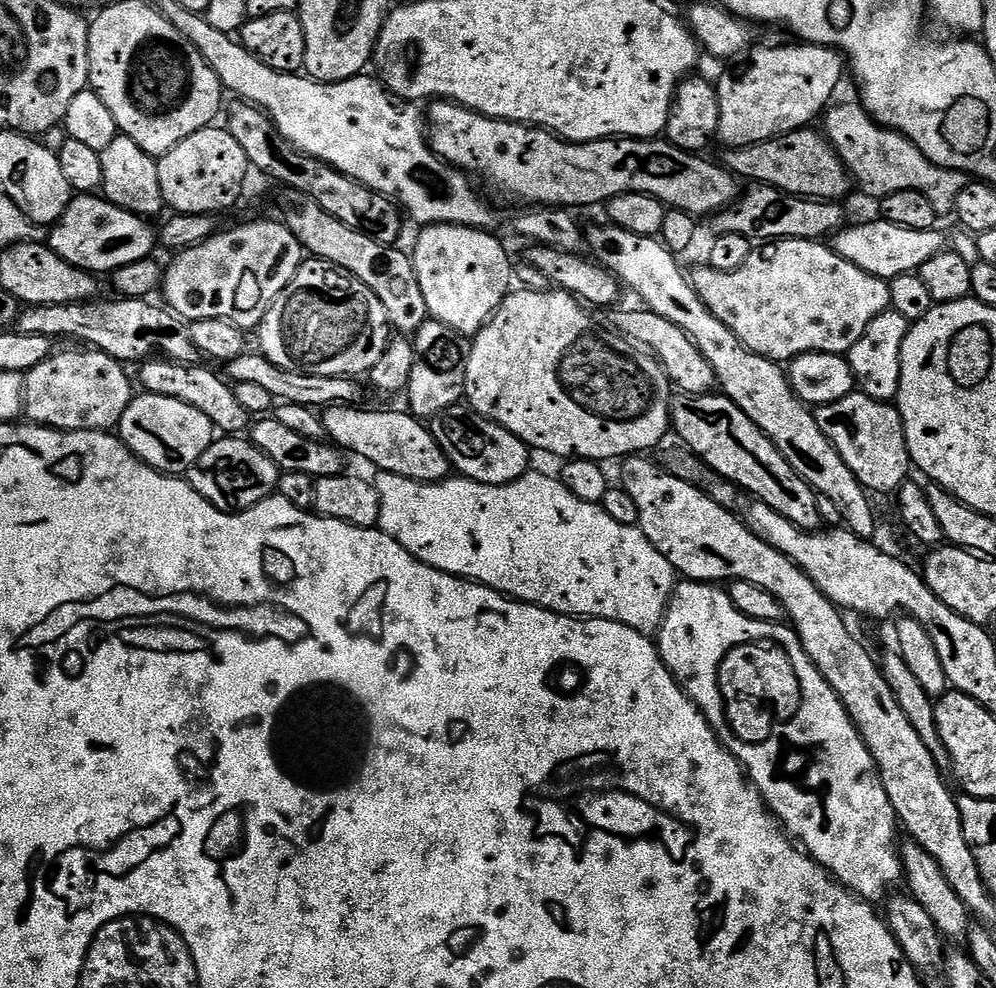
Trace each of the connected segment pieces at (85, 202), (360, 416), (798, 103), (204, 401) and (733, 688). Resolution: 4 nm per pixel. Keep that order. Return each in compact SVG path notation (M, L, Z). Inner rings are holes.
M76 194L60 219L51 225L50 246L72 268L93 274L111 274L122 266L130 266L130 262L149 259L155 253L152 251L157 251L158 232L148 224L151 223L145 217L114 206L103 195Z
M333 406L323 409L322 419L327 439L345 453L353 452L380 472L398 474L414 482L433 484L449 479L452 464L446 458L442 446L432 436L432 429L423 419L404 412L371 412L361 406Z
M793 44L794 46L762 46L749 53L748 64L724 73L716 82L719 96L719 130L717 139L727 149L745 148L748 145L763 144L788 132L811 125L812 120L829 107L842 76L846 74L843 55L820 44Z
M153 358L145 360L139 365L140 380L138 376L138 384L144 392L153 392L159 396L166 398L178 398L178 402L186 402L190 406L194 406L194 410L202 410L202 414L206 414L206 418L210 418L213 429L220 434L244 434L250 428L250 413L246 411L242 404L235 397L234 387L227 379L215 376L210 369L204 368L203 363L199 364L175 364L173 360L162 360Z
M768 642L737 644L735 648L723 653L720 664L720 699L728 728L735 739L744 744L761 744L779 724L785 724L800 705L800 687L790 666L790 658L781 648Z

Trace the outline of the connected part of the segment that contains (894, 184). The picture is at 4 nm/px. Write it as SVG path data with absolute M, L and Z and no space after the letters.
M833 105L827 109L825 137L840 156L853 181L874 200L881 200L900 190L918 190L930 200L938 218L950 216L956 207L958 194L970 182L967 173L952 168L940 168L899 132L881 127L863 105Z

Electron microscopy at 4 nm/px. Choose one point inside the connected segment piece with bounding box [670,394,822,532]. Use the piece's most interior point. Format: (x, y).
(712, 427)

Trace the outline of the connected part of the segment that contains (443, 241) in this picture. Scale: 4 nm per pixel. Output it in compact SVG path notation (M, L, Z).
M429 224L419 229L420 237L416 240L416 249L411 249L412 265L418 274L418 286L422 286L422 295L426 297L426 306L431 319L442 322L446 326L450 326L450 330L460 332L465 338L471 338L482 330L482 326L492 315L500 309L500 304L508 297L510 289L514 284L514 264L500 245L501 237L499 235L491 236L491 231L483 228L467 228L466 226L458 226L457 224Z

